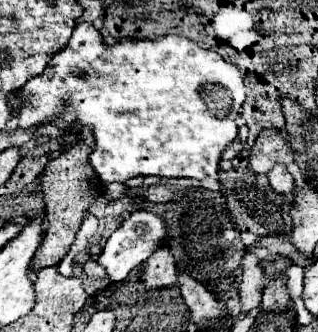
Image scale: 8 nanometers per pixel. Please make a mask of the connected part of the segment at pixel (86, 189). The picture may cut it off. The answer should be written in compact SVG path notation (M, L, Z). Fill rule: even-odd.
M70 135L66 139L66 145L72 145L72 147L68 147L60 157L52 159L40 175L40 185L42 185L44 203L46 203L48 227L46 227L46 233L44 233L44 243L32 259L32 269L42 269L42 267L48 267L48 265L60 263L60 259L66 255L66 251L70 249L70 245L74 241L74 235L78 231L78 225L82 221L84 211L104 191L100 179L94 175L92 167L88 163L88 155L90 155L92 149L84 143L78 143L76 135Z

